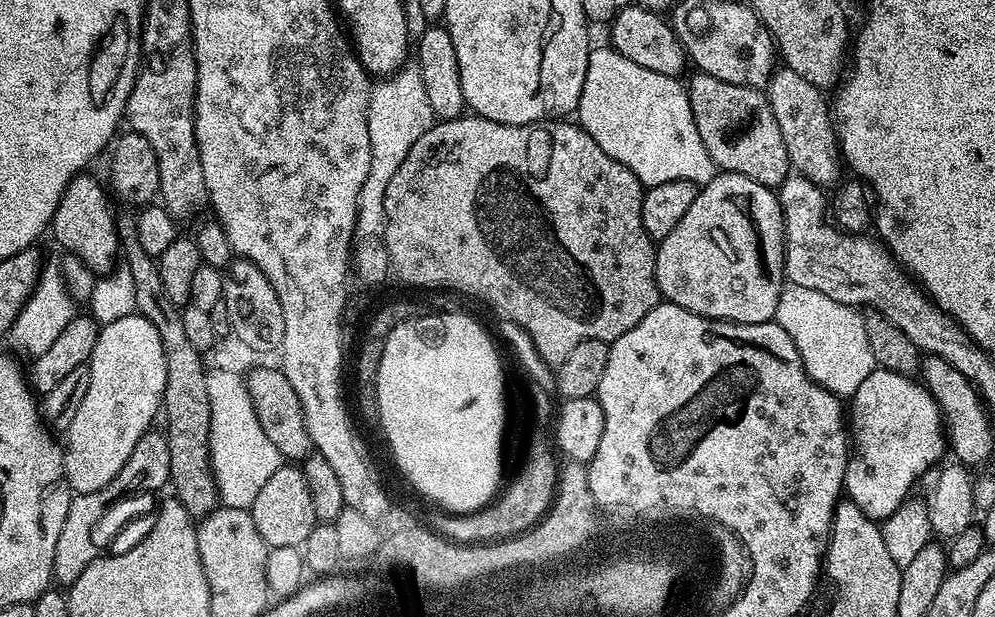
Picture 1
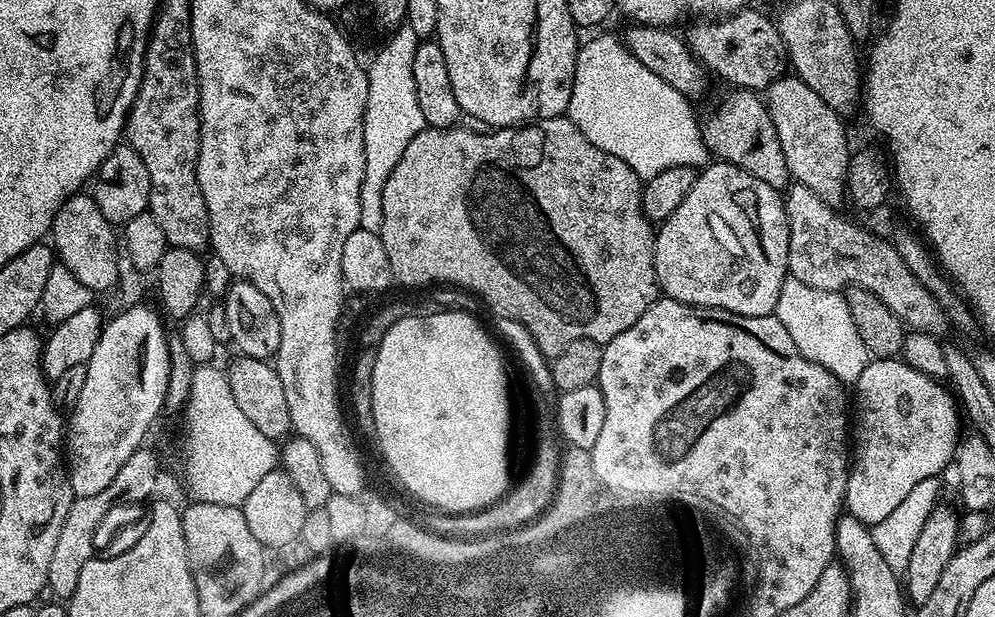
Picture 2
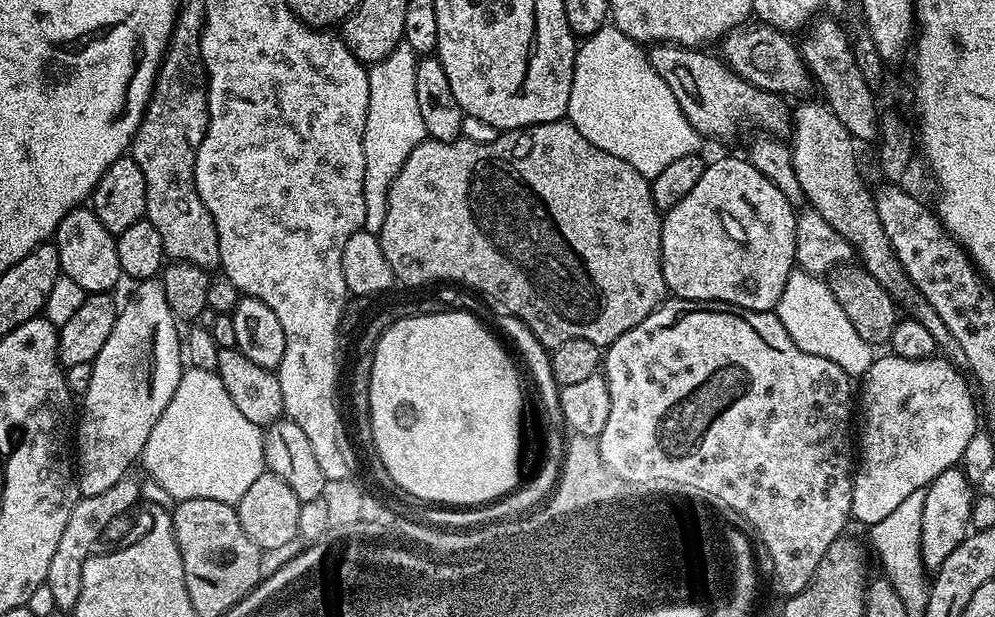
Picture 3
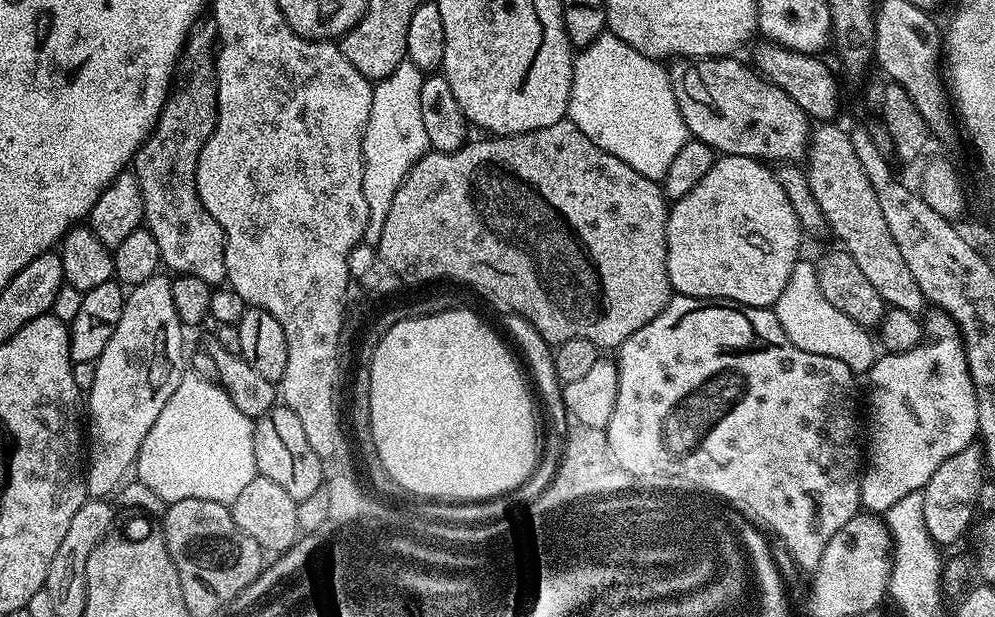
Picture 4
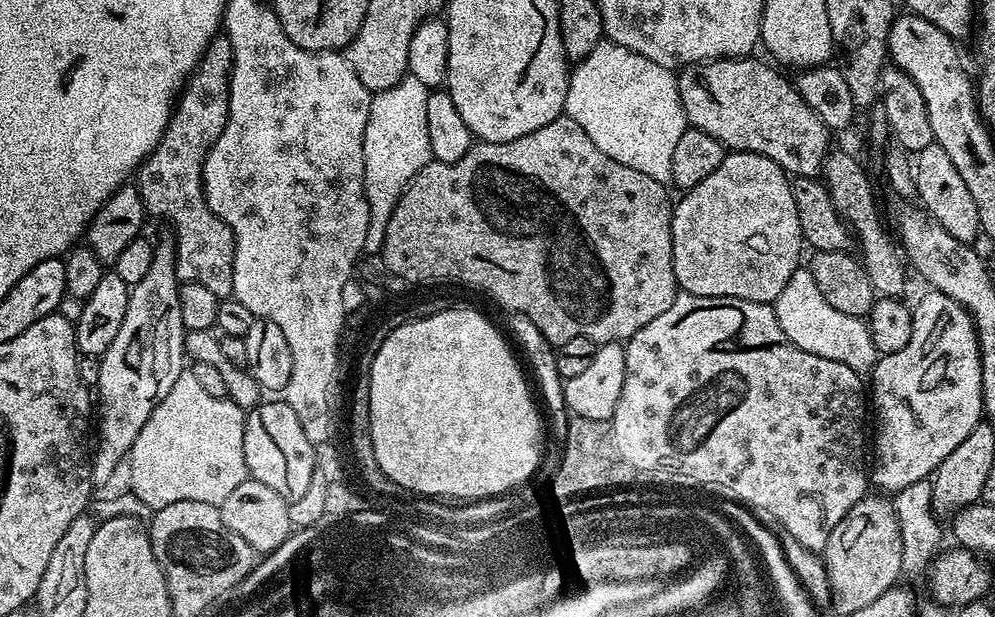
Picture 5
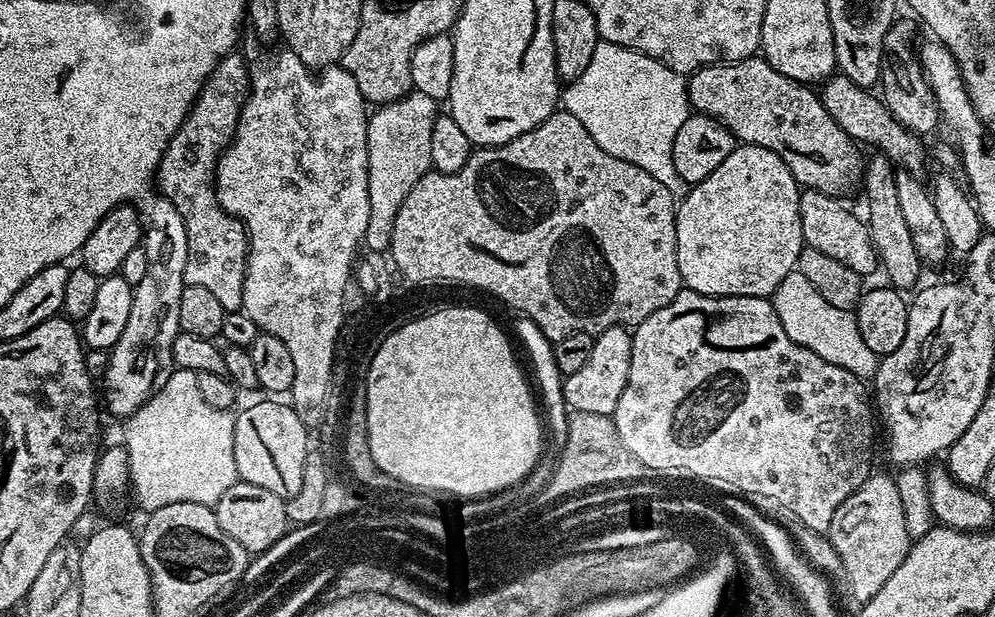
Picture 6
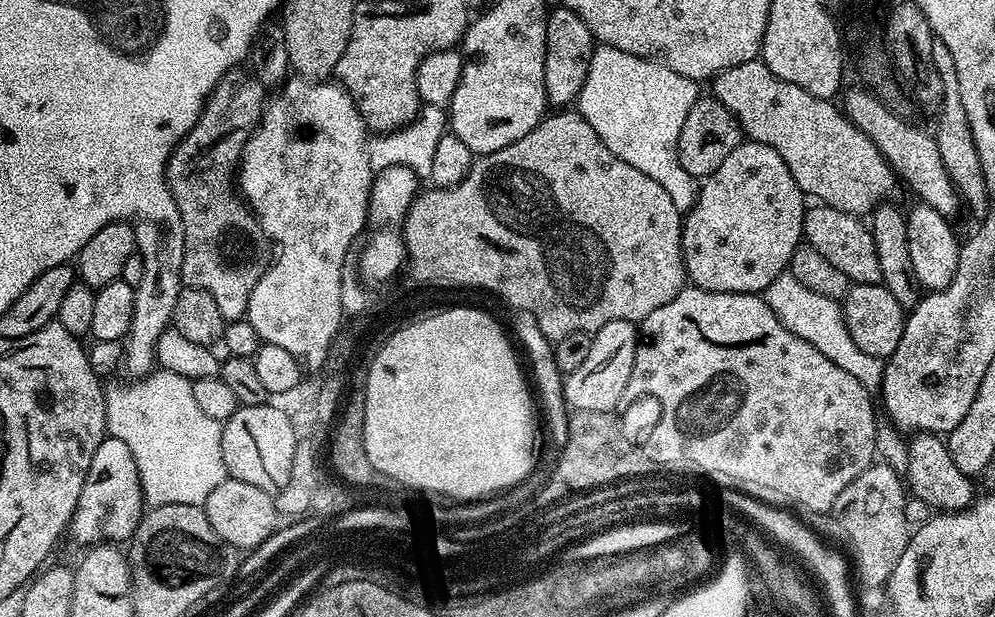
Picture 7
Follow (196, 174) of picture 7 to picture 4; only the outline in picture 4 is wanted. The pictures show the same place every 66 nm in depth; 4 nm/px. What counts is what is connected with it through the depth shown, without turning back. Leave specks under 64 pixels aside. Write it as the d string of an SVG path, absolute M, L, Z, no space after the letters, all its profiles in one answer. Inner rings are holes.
M208 18L197 20L191 32L188 33L188 41L180 51L180 61L176 64L164 109L160 112L155 126L152 127L151 134L136 151L134 171L142 190L144 224L150 230L150 234L154 234L154 240L158 242L163 267L173 268L173 273L202 278L202 282L220 286L228 278L224 231L222 226L218 226L218 222L214 222L214 218L210 218L210 210L202 206L202 198L198 198L196 189L198 158L202 154L202 146L206 146L216 125L216 62L213 56L216 47L216 25Z

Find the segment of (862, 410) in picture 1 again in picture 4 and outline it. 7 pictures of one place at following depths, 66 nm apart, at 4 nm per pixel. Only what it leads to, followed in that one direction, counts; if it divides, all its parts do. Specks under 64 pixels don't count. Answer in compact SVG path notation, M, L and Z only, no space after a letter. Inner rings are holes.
M932 310L926 316L926 336L917 348L881 355L872 365L872 371L867 373L868 412L872 415L872 425L868 428L868 448L866 444L867 467L860 477L860 502L865 513L883 514L894 506L894 502L906 498L906 494L921 491L926 482L930 482L930 474L934 474L946 458L958 454L958 450L977 439L974 382L970 378L960 332L945 312Z

